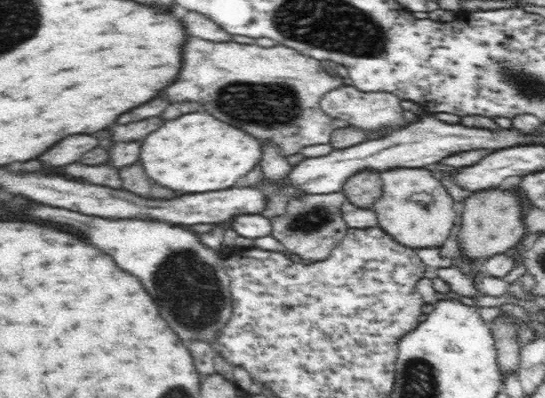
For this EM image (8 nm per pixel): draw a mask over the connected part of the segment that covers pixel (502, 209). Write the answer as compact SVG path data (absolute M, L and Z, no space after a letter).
M485 188L465 198L461 214L458 242L461 253L472 262L484 263L495 254L503 254L521 243L526 224L523 219L521 198L511 189Z

